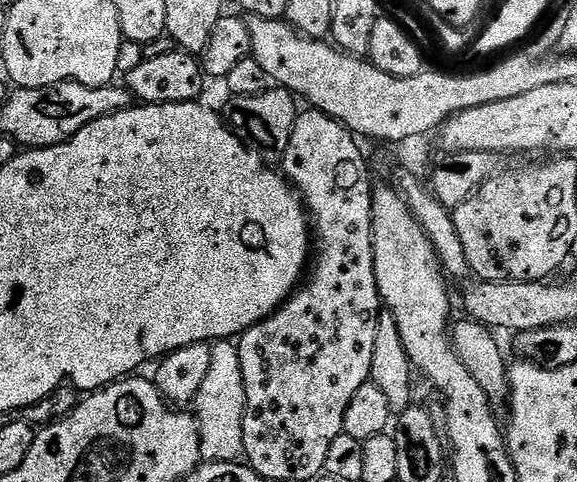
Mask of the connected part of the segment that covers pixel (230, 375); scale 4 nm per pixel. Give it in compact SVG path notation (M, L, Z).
M228 341L211 344L210 369L203 378L194 402L196 424L200 427L200 458L204 461L231 463L244 453L244 386L242 365L236 347Z

